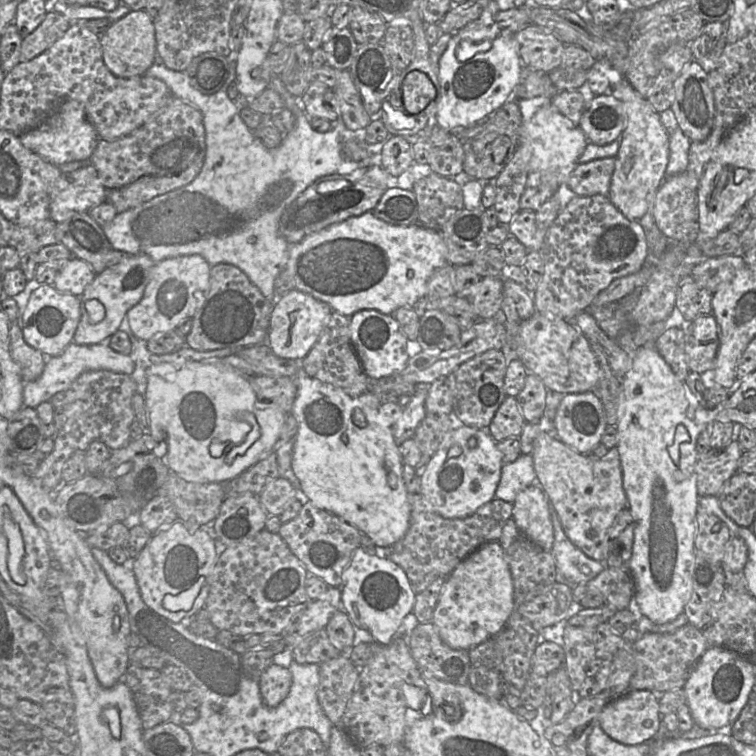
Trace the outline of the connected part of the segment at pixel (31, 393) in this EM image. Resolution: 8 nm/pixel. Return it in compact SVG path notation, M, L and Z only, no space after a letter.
M72 342L61 355L46 357L43 373L37 380L24 382L23 404L36 408L40 403L50 401L53 395L67 390L82 373L87 371L108 370L132 376L134 368L135 364L130 355L118 353L107 344L78 345Z

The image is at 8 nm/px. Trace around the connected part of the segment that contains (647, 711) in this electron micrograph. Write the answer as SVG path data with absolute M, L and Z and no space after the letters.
M646 689L629 690L604 707L598 722L611 739L621 744L638 745L651 742L655 738L661 722L657 696L654 692Z

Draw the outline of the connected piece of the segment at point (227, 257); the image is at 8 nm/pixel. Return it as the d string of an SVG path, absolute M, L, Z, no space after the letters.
M232 52L228 59L229 75L225 84L217 93L205 95L191 85L185 71L179 72L167 68L156 53L155 61L148 69L147 75L163 81L175 97L192 105L203 116L206 143L204 162L199 174L188 185L117 213L115 218L103 228L113 249L132 256L147 255L155 263L178 256L200 255L211 267L219 263L234 265L242 270L264 297L274 305L275 279L285 267L290 248L290 244L280 230L282 214L318 179L334 173L348 174L359 167L359 164L345 160L341 150L343 144L349 140L364 141L364 133L362 129L357 131L347 129L341 117L331 122L331 128L326 132L313 130L304 113L297 107L295 97L287 91L278 76L272 75L268 87L283 98L285 107L296 117L296 126L284 137L278 147L272 149L265 147L255 133L245 125L235 102L228 96L228 86L236 79L236 54Z

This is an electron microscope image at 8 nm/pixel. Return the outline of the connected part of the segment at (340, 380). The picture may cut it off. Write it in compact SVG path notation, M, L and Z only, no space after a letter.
M332 311L317 342L302 360L302 367L310 377L333 385L352 398L358 398L370 391L370 379L352 343L350 317L336 311Z

